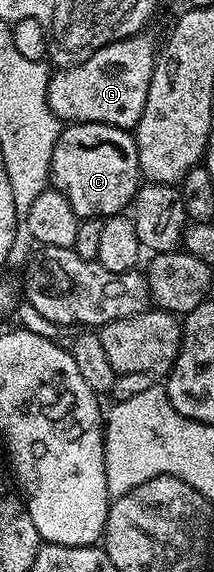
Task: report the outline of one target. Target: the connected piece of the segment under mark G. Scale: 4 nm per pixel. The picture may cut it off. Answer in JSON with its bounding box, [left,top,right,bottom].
[48,32,158,131]

